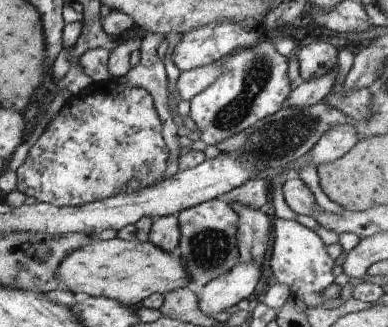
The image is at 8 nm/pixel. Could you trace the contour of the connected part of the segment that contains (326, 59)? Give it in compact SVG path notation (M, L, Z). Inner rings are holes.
M309 41L298 55L300 80L312 81L337 66L338 49L327 42Z

